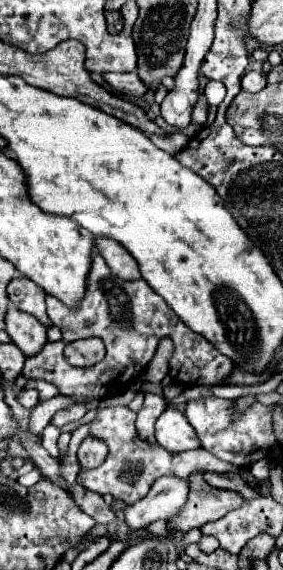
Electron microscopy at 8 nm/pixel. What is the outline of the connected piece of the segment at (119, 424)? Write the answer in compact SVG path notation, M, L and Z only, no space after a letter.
M127 406L99 410L97 418L91 424L91 434L105 438L105 442L109 446L109 454L107 454L105 462L97 468L79 468L77 482L87 490L93 490L101 496L111 494L115 500L123 500L127 504L135 504L139 498L143 498L149 492L151 484L159 476L171 474L171 476L179 476L179 478L189 478L189 474L195 470L211 470L215 474L225 474L227 470L233 470L241 476L245 472L243 468L235 468L231 464L215 458L213 454L207 454L207 450L203 450L203 448L171 454L157 442L153 442L153 444L145 442L143 438L139 438L139 432L135 428L135 412Z

